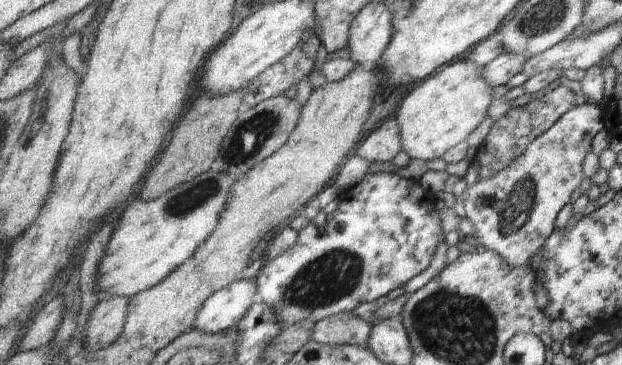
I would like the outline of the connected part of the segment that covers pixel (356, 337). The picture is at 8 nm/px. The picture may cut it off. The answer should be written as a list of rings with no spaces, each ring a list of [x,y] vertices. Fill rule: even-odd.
[[[353,312],[340,313],[316,322],[314,340],[324,345],[369,347],[372,326]]]

